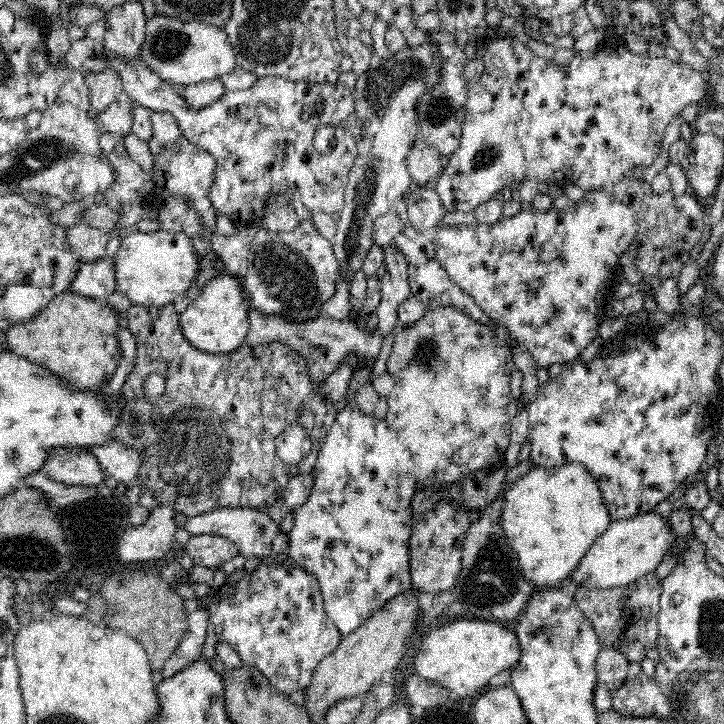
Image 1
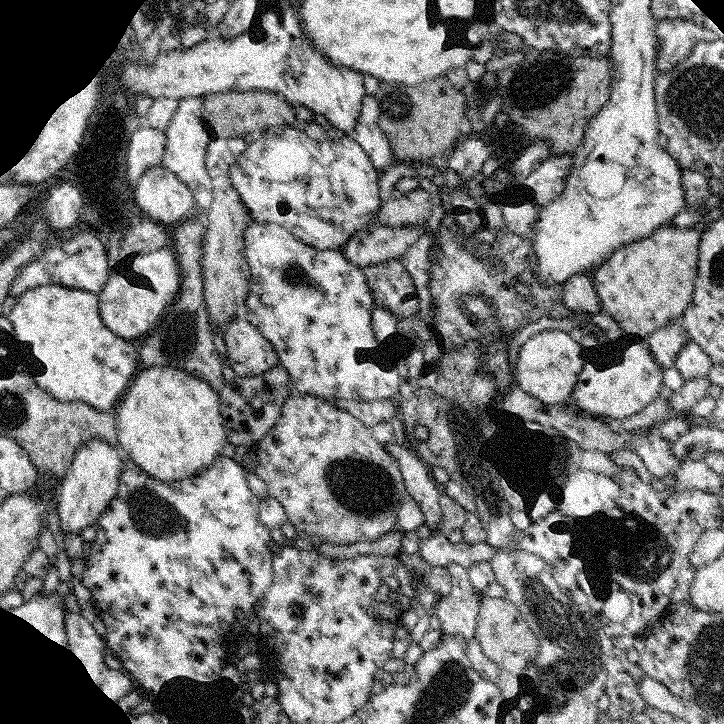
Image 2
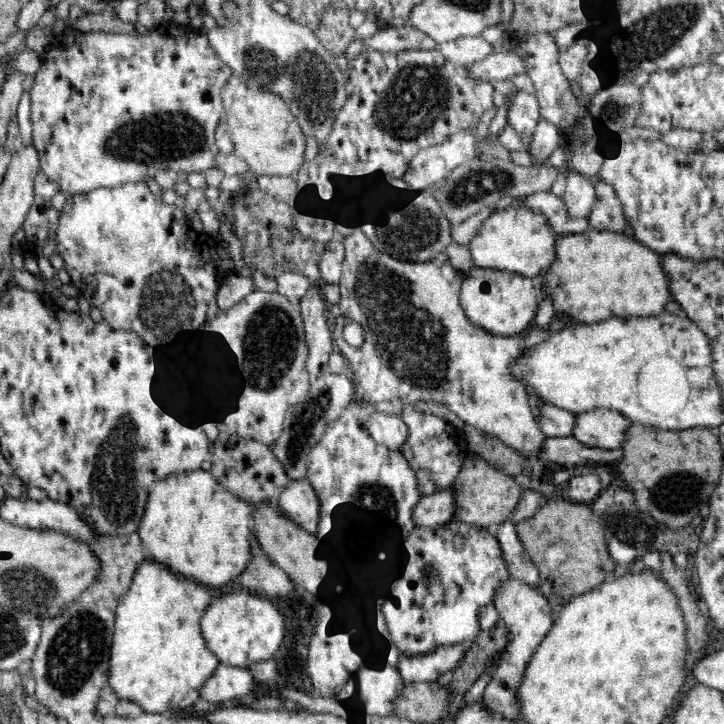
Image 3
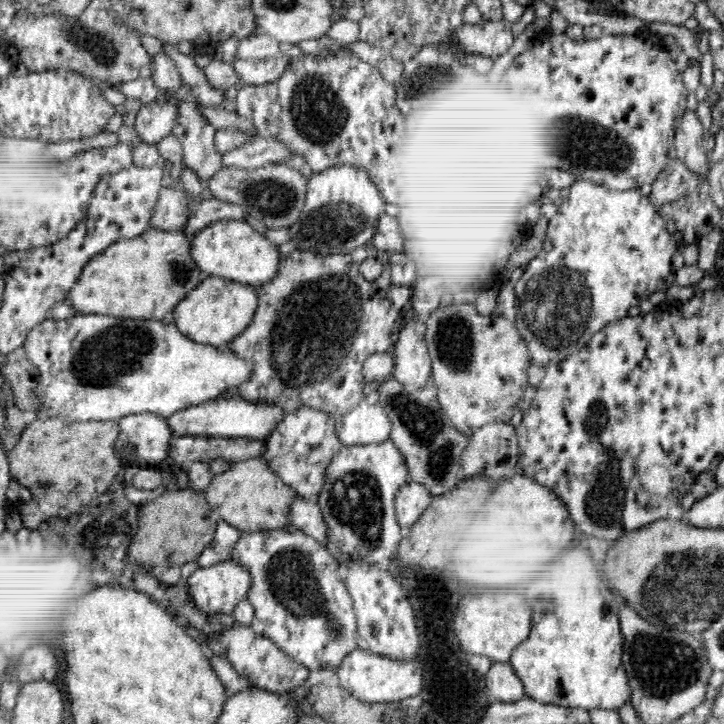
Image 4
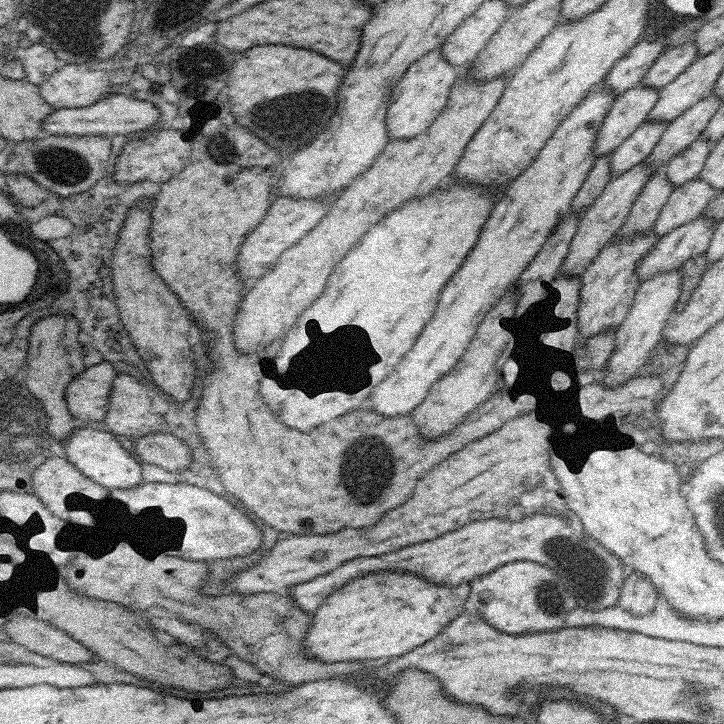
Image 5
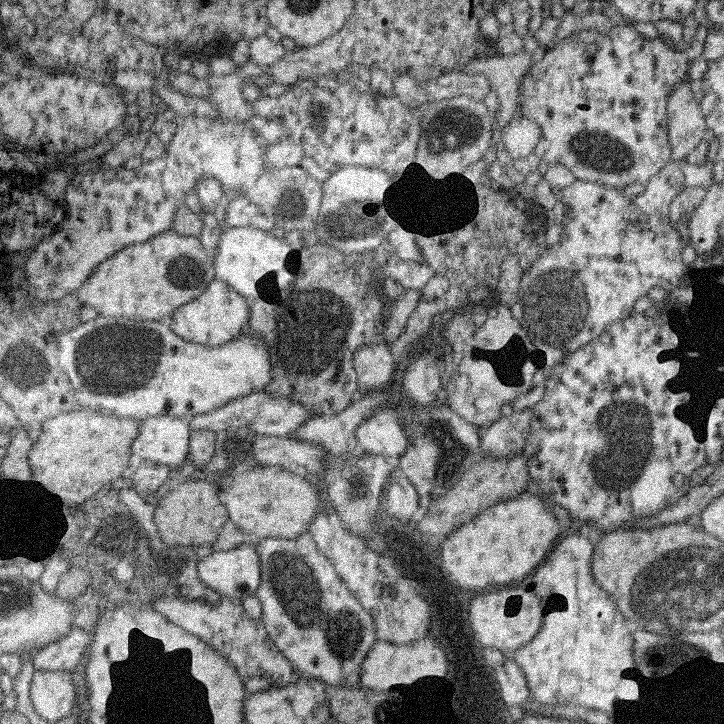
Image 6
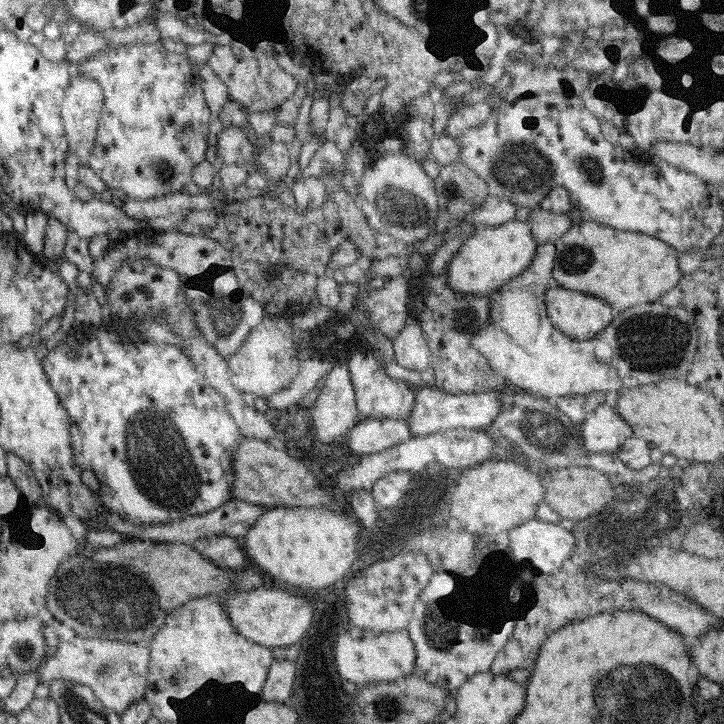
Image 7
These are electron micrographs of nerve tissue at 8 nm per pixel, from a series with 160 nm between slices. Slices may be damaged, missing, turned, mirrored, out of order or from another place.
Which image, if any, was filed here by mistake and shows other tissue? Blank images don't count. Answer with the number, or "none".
5

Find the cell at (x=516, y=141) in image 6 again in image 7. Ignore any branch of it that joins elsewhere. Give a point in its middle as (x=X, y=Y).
(x=232, y=146)

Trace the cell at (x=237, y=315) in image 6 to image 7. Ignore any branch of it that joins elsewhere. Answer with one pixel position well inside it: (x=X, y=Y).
(x=580, y=317)

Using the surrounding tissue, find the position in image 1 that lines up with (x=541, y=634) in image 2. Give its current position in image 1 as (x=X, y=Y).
(x=396, y=133)

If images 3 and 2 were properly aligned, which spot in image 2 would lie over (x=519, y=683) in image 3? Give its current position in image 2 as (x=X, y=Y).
(x=289, y=70)

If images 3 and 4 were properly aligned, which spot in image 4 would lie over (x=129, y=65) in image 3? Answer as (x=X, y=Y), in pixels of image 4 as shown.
(x=594, y=65)

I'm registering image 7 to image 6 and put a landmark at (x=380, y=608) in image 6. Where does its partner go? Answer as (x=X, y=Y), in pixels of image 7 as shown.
(x=410, y=603)

